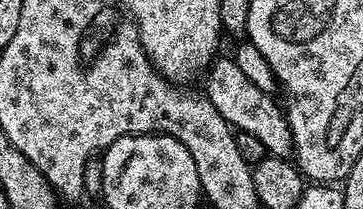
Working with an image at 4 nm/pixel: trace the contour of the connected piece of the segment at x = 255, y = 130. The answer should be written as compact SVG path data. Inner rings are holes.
M219 56L205 70L205 97L212 103L212 107L216 107L216 111L220 111L220 115L224 115L226 122L235 130L248 131L251 135L256 135L256 139L264 143L269 156L289 158L294 152L294 144L283 106L279 102L277 105L273 101L275 98L256 87L256 83L251 83L248 75L244 75L244 71L236 67L233 56L221 57Z

